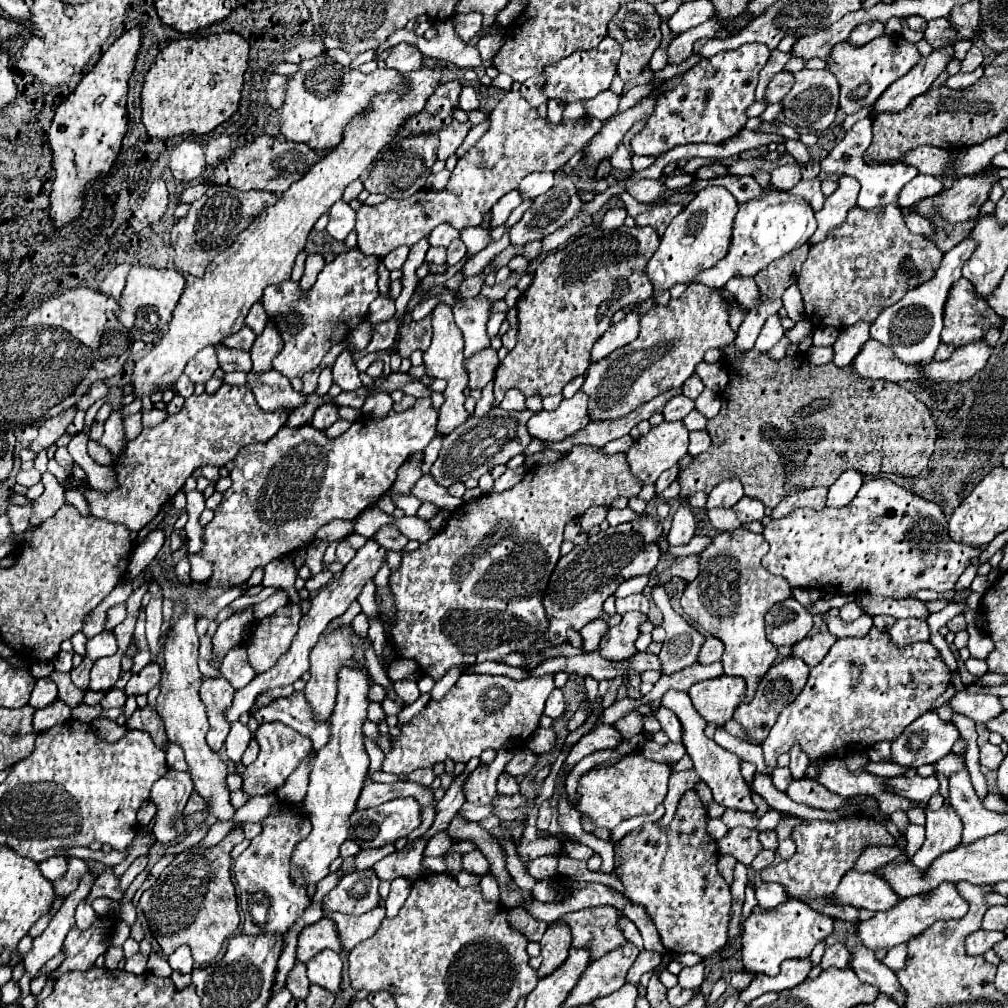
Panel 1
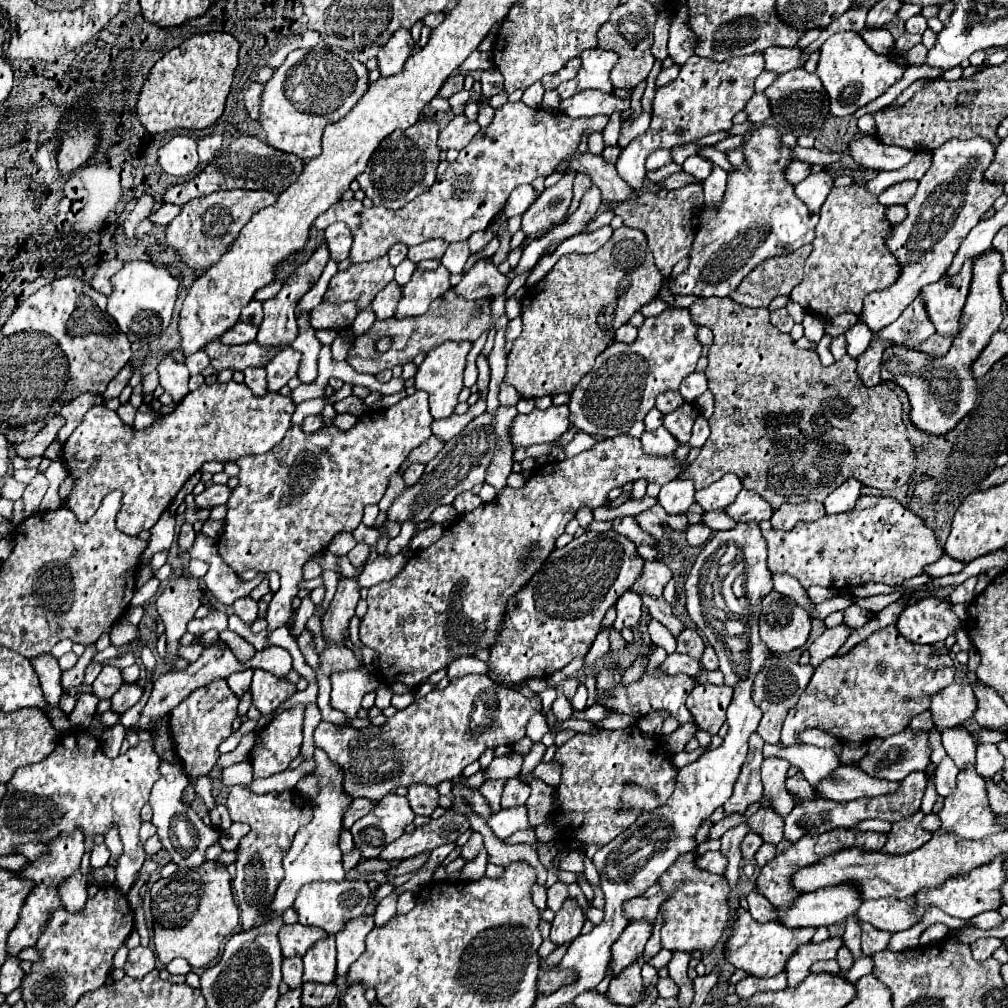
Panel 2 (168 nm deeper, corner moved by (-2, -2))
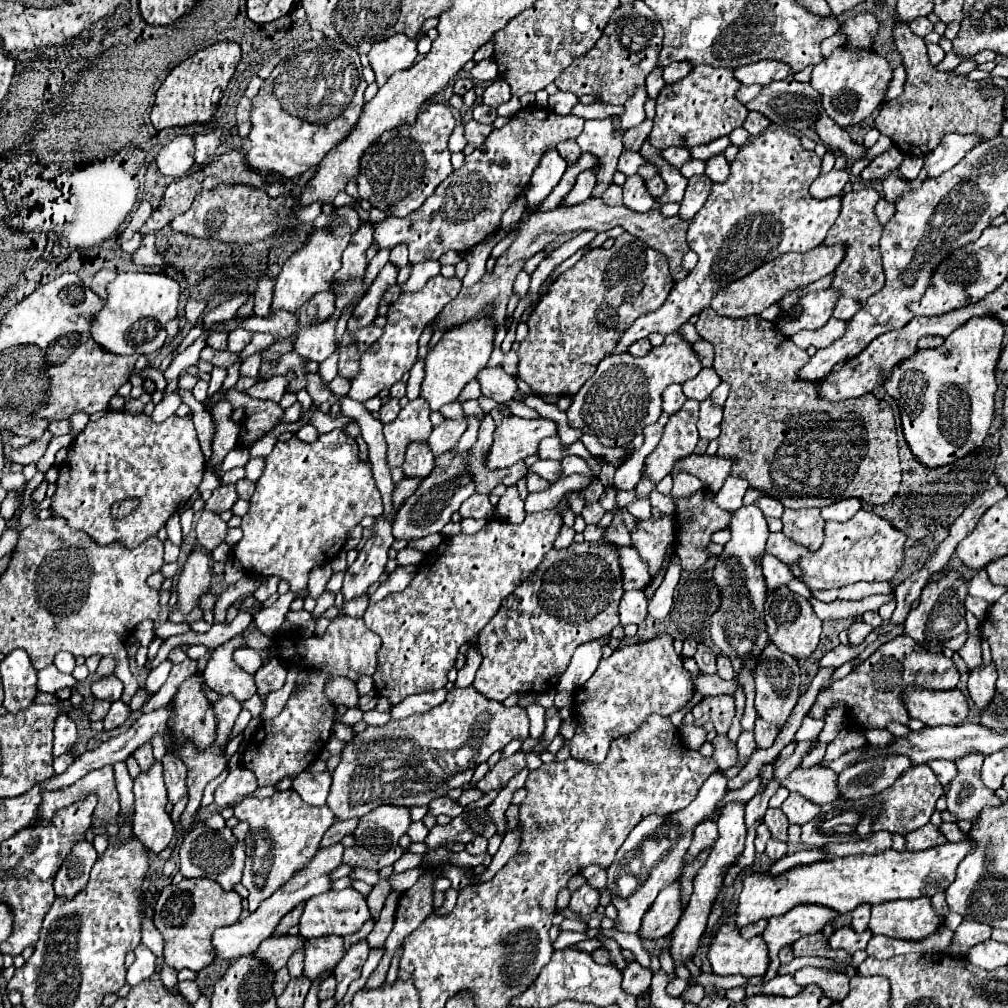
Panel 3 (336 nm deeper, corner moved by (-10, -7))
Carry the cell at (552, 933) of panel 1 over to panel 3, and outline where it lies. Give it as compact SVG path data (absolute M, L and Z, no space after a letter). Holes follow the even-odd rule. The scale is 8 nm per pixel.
M585 883L583 887L579 887L577 891L573 891L573 897L571 897L571 903L569 903L569 909L581 917L589 917L597 905L599 905L599 889L591 887L589 883Z

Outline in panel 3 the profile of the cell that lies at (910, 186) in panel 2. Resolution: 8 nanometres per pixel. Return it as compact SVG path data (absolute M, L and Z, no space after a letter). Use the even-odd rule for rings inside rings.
M887 175L881 181L881 185L883 185L883 197L887 201L895 201L903 193L903 189L907 187L907 181L901 179L901 177L897 177L897 175Z

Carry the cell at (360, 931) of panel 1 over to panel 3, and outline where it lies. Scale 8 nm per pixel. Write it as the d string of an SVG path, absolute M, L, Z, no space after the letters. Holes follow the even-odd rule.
M359 941L357 945L353 945L341 959L341 963L337 963L333 975L337 979L337 991L335 991L335 1003L341 1003L341 999L347 993L347 987L353 979L357 979L361 975L361 967L365 965L369 955L369 947L365 941Z

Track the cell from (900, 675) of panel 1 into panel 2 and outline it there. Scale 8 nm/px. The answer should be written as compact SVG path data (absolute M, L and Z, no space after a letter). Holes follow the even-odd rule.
M887 626L883 630L873 632L867 640L859 642L843 656L827 658L821 666L815 668L815 674L805 688L807 692L801 694L799 702L793 710L789 710L783 730L781 730L781 744L795 746L799 742L799 734L807 728L817 728L825 734L831 734L843 744L861 744L873 738L889 738L909 726L911 718L925 712L929 708L929 698L937 694L937 690L949 686L955 676L953 660L947 654L937 654L933 646L913 644L901 634L897 634L895 626Z

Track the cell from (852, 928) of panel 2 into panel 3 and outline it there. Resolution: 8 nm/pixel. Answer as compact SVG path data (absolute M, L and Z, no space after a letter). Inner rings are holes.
M863 903L861 907L855 907L853 909L853 929L855 931L865 931L867 925L869 925L869 913L871 913L871 907L869 903Z

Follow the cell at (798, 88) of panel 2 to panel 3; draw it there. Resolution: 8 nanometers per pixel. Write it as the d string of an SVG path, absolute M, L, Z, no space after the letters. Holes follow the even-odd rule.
M789 75L789 79L781 79L775 83L769 83L761 89L761 93L749 101L745 105L749 111L759 111L761 115L765 115L771 123L793 131L793 133L803 133L807 129L811 129L817 121L817 117L823 113L821 107L821 95L809 85L809 83L799 83L793 79L793 75Z

